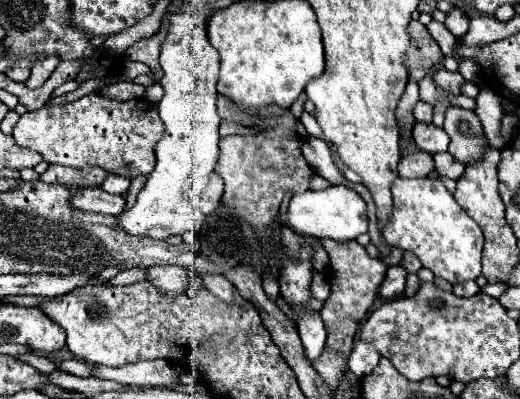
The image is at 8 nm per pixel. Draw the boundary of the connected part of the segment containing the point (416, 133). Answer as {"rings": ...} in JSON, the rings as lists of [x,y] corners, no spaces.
{"rings":[[[415,124],[413,126],[413,140],[415,144],[429,154],[445,152],[449,146],[449,136],[443,128],[437,128],[433,124]]]}

